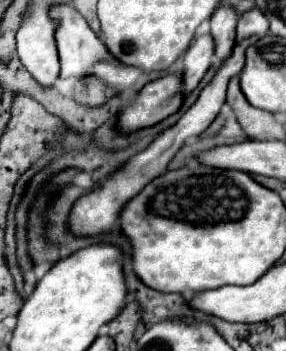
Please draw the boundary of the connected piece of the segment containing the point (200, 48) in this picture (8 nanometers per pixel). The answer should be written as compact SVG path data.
M202 34L196 36L192 46L184 54L182 62L182 84L184 84L184 94L190 94L206 70L212 66L214 60L214 38L212 34Z

